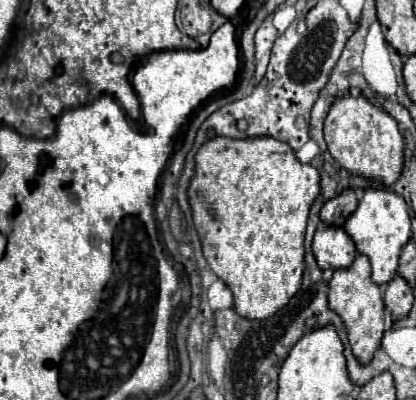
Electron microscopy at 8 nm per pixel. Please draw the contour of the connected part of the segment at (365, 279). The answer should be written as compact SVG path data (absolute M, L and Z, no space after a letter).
M358 254L350 268L334 272L332 280L328 282L328 306L342 318L348 332L348 344L356 360L360 364L368 364L370 358L374 358L374 350L378 350L384 334L386 308L384 308L380 286L374 284L370 278L370 260L366 256Z

